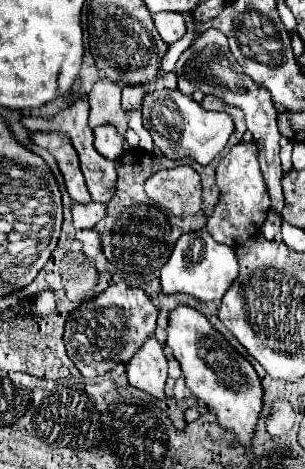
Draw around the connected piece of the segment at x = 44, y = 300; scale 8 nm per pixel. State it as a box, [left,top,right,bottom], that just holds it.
[25,292,55,316]

